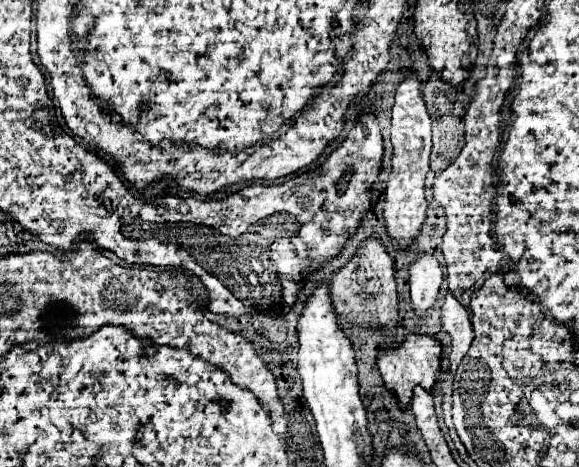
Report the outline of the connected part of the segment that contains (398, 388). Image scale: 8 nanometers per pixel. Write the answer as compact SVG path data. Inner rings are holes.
M410 335L400 347L384 349L378 355L378 367L382 373L382 381L386 389L398 399L400 409L406 411L412 403L412 391L414 387L422 387L428 393L432 391L434 383L440 377L440 341L436 341L430 335Z

